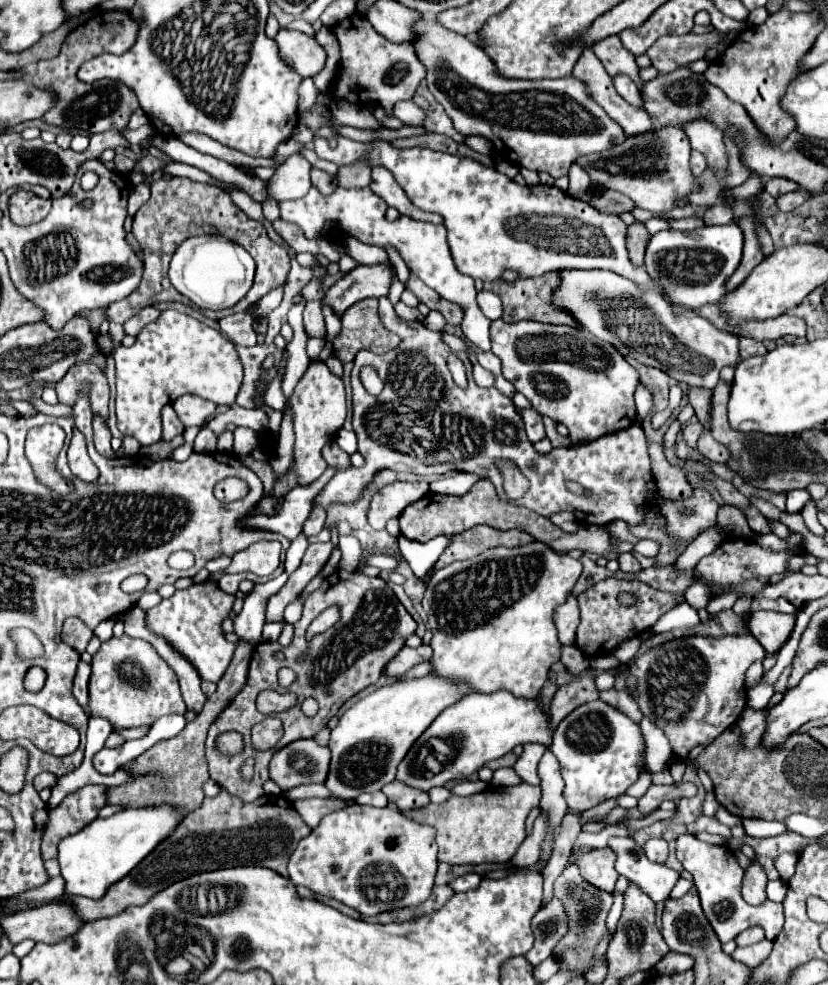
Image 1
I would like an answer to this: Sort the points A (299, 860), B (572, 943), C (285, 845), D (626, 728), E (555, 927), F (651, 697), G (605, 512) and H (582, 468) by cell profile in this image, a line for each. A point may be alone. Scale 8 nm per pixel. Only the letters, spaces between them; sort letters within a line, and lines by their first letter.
A
B
C
D
E
F
G H

